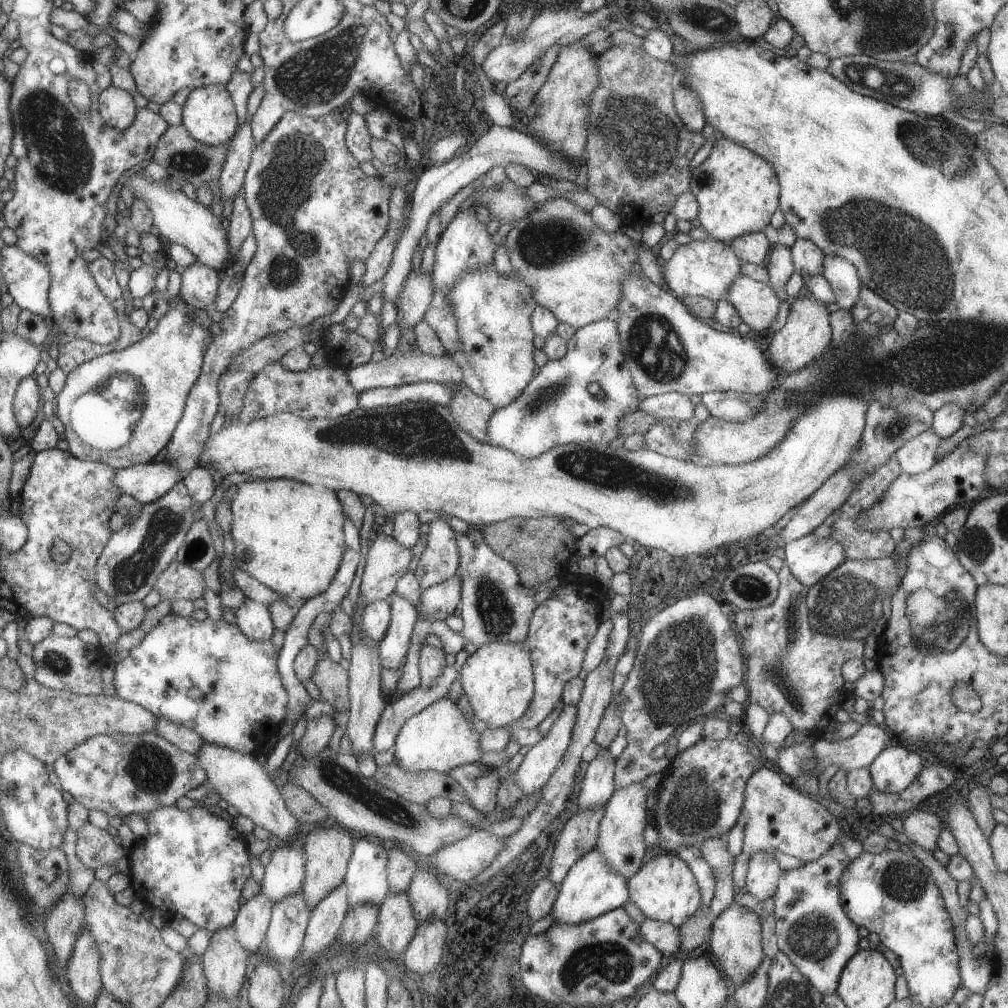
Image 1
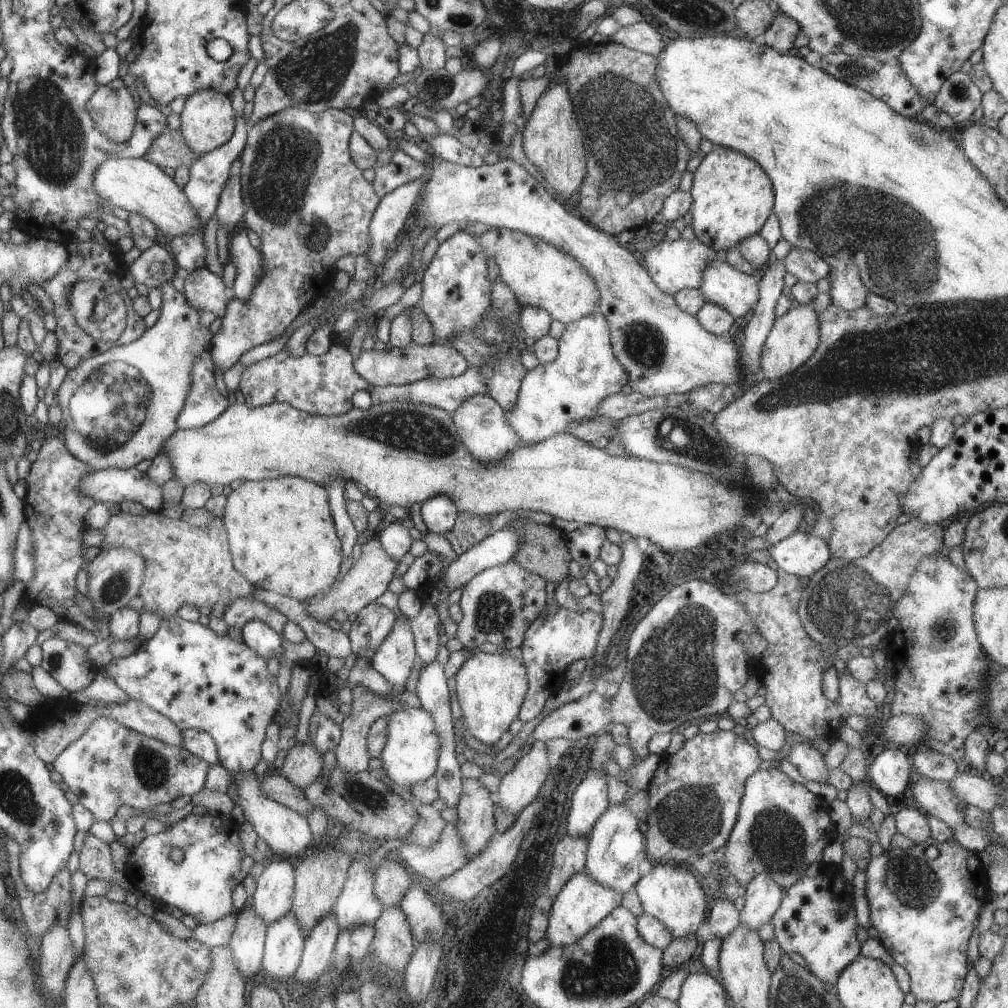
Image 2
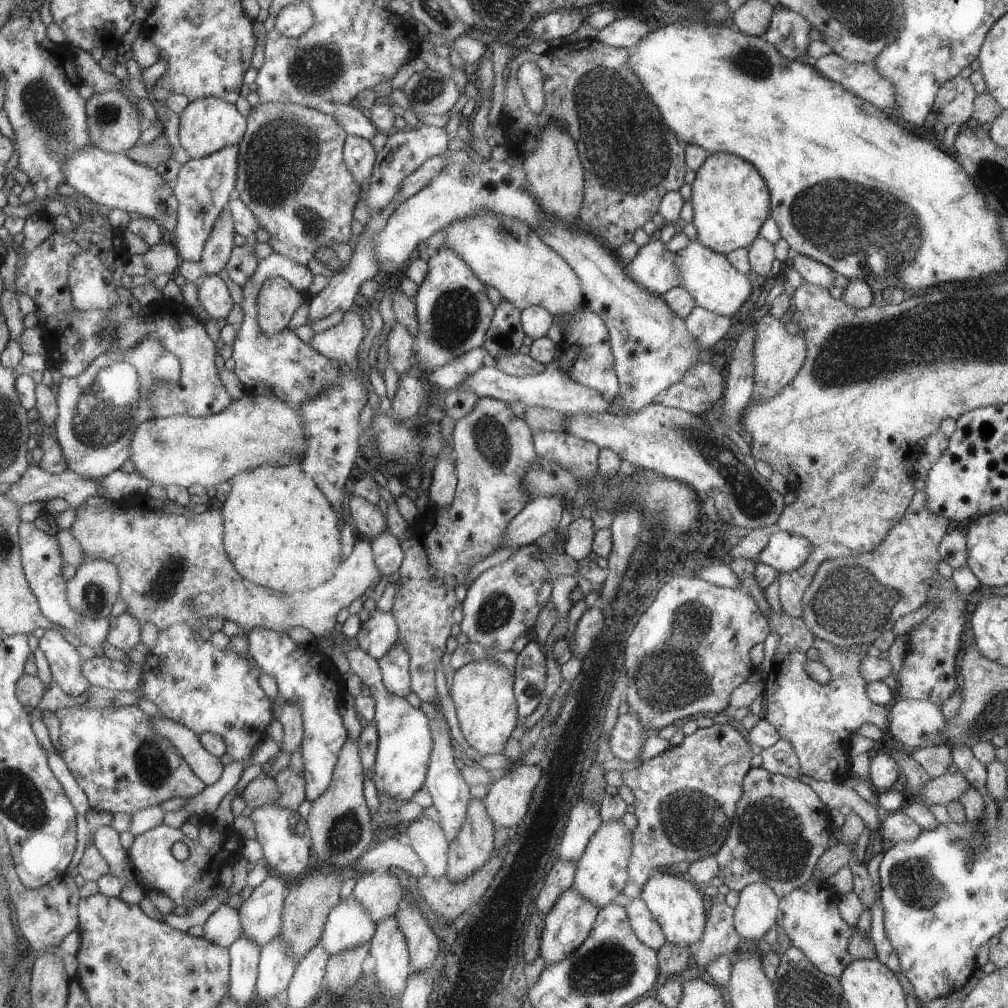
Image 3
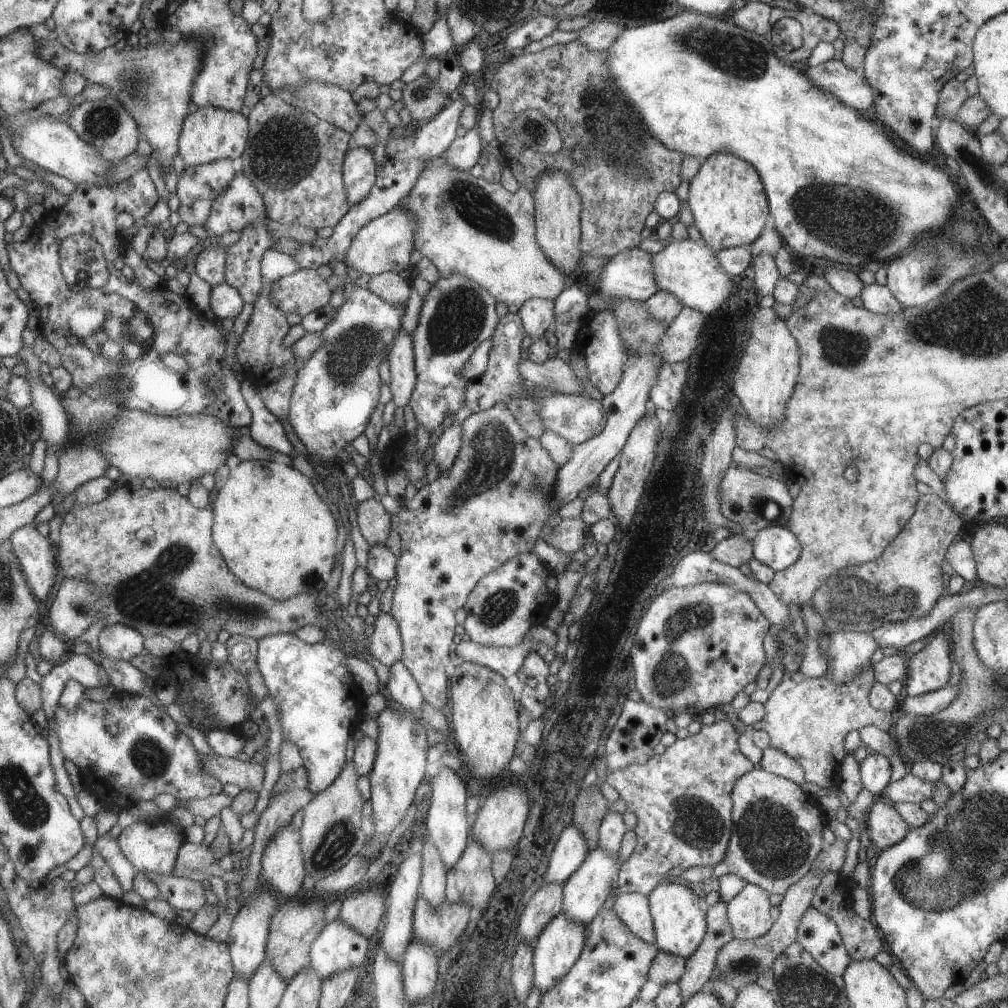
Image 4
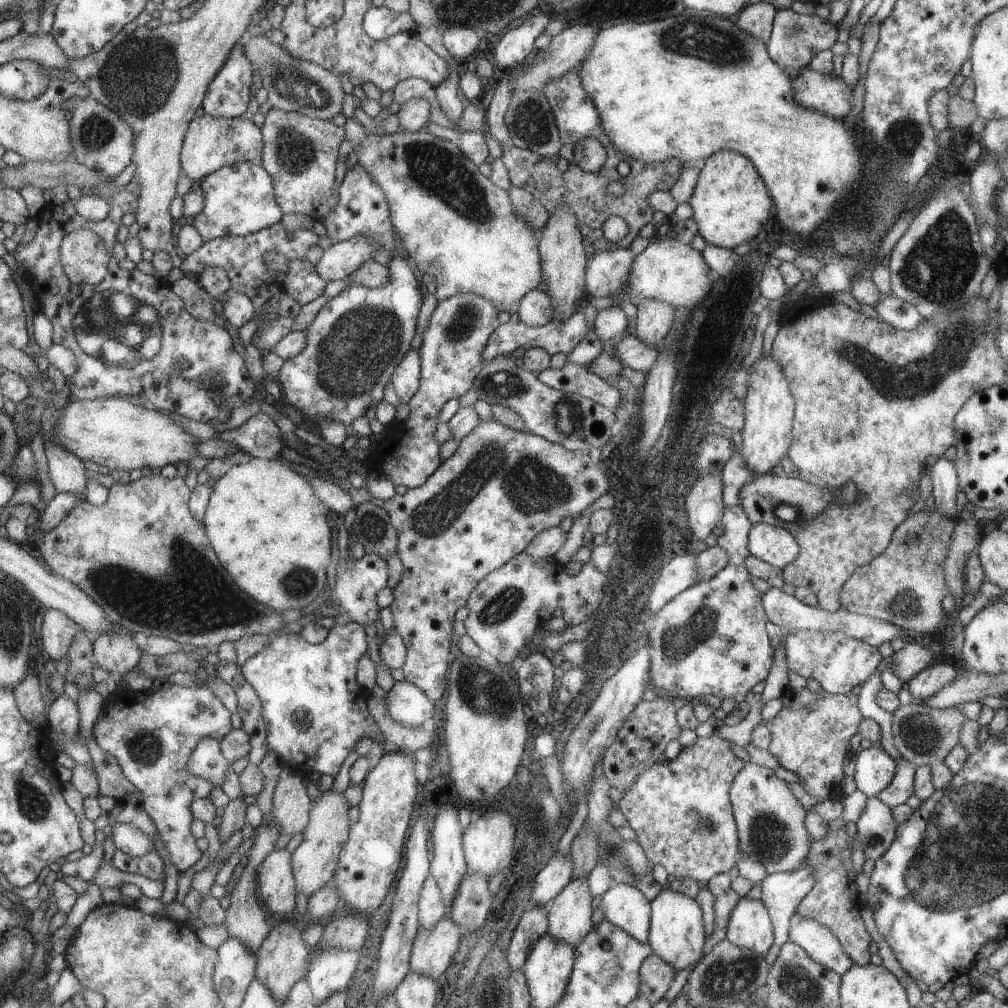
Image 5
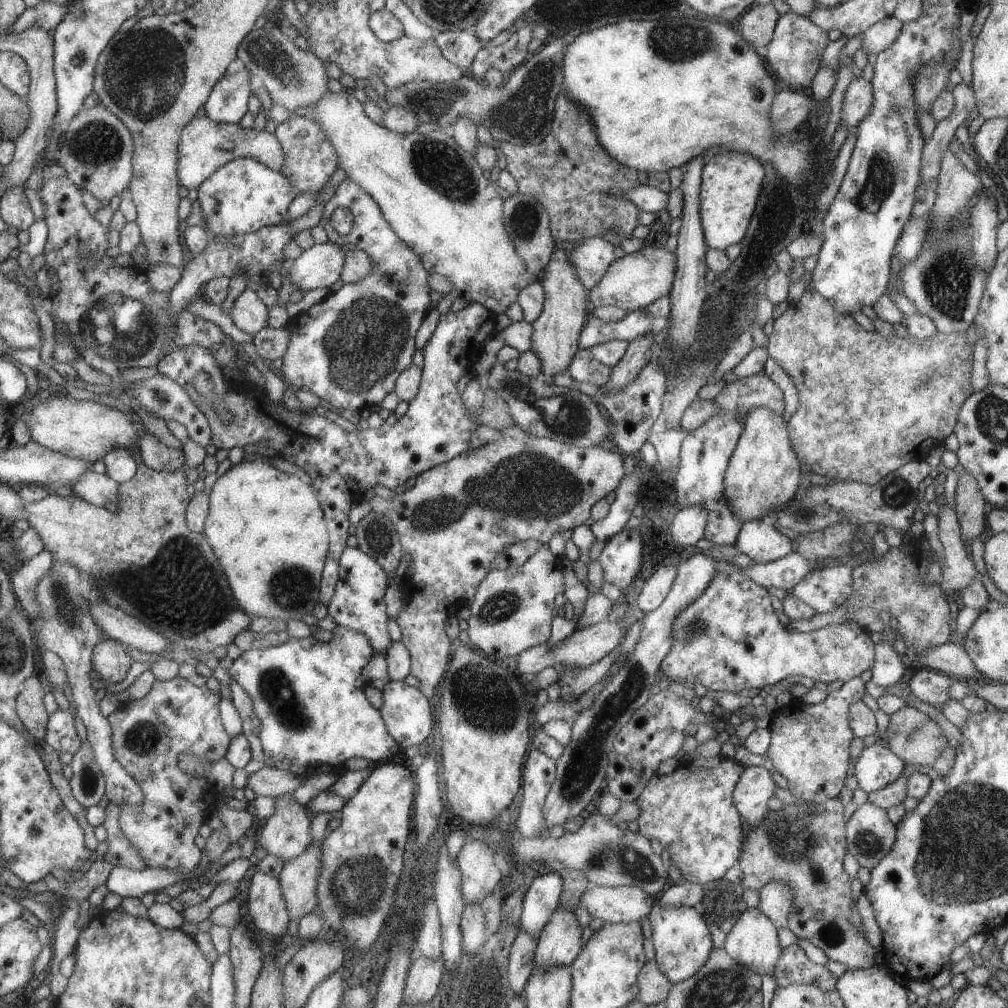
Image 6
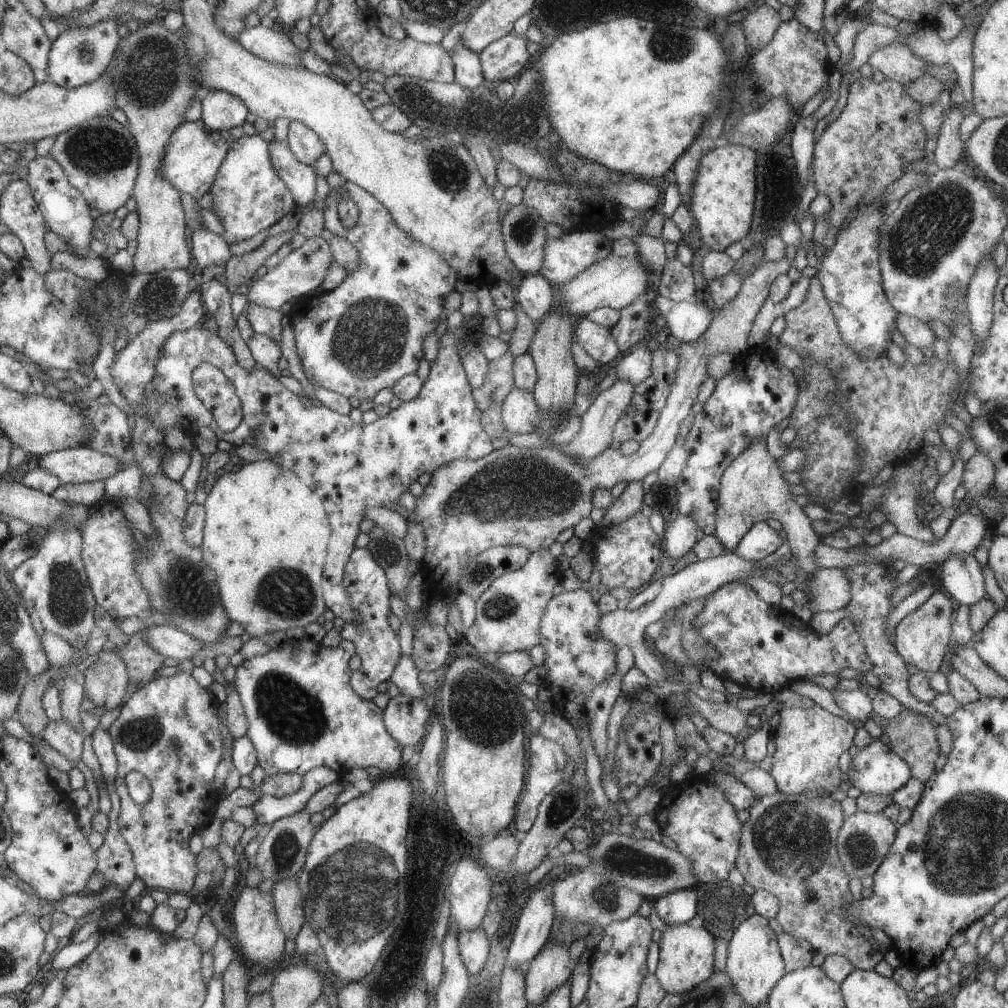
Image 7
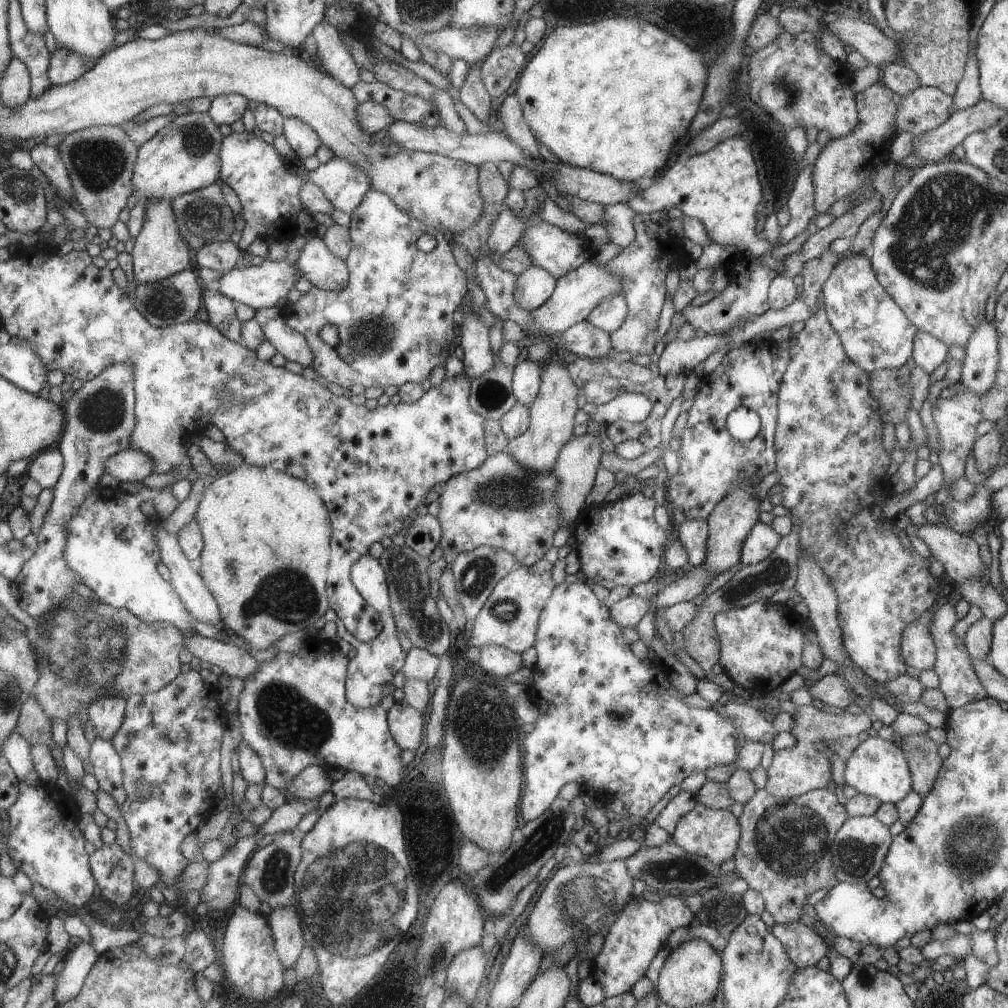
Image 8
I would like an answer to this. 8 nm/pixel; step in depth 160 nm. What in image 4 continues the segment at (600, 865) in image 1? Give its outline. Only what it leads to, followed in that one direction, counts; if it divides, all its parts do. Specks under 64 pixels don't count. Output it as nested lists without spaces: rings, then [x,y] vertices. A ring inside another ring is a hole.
[[[557,913],[551,920],[546,922],[543,930],[537,935],[533,944],[532,971],[533,985],[540,994],[552,987],[577,960],[585,940],[585,925],[580,922],[570,921],[565,913]]]

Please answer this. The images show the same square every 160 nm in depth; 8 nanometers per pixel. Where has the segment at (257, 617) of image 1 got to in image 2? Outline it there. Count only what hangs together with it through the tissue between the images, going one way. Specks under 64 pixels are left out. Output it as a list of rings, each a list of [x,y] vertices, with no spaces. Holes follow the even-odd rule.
[[[248,620],[241,626],[242,642],[265,660],[273,654],[281,657],[281,636],[260,620]]]

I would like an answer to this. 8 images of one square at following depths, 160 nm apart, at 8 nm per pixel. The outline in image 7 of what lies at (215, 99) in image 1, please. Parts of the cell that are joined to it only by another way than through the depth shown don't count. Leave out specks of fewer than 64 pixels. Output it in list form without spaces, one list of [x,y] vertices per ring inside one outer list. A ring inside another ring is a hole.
[[[201,118],[193,122],[183,121],[166,142],[160,162],[160,173],[180,193],[187,193],[194,199],[199,199],[202,194],[208,192],[233,140],[235,139],[228,131],[209,130]],[[286,139],[268,142],[271,166],[277,176],[291,192],[295,204],[304,206],[313,199],[315,192],[315,171],[311,165],[301,164],[290,151]]]

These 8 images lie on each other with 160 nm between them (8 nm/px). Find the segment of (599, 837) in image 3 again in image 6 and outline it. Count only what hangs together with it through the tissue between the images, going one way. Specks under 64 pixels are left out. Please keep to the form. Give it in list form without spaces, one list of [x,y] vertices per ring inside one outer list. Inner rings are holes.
[[[558,904],[536,936],[534,965],[542,969],[569,966],[582,948],[582,934],[574,910]]]

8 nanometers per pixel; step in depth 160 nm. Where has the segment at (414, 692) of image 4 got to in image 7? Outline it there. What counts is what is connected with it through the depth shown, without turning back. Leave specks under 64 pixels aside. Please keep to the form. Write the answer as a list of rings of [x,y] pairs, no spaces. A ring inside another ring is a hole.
[[[399,691],[382,710],[382,721],[389,733],[402,747],[420,742],[430,720],[429,710],[417,697]]]

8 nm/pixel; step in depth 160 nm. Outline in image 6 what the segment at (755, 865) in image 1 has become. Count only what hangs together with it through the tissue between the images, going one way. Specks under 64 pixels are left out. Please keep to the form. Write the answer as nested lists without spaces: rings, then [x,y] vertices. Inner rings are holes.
[[[749,907],[739,915],[739,918],[725,935],[723,948],[731,958],[750,968],[750,971],[760,975],[771,974],[781,950],[777,942],[776,926],[758,907]]]

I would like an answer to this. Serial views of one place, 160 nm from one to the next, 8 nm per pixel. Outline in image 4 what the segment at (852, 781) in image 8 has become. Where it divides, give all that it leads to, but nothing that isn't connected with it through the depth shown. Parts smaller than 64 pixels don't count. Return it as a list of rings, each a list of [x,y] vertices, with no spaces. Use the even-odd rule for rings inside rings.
[[[868,751],[867,757],[857,767],[862,788],[880,796],[890,783],[892,773],[887,757]]]

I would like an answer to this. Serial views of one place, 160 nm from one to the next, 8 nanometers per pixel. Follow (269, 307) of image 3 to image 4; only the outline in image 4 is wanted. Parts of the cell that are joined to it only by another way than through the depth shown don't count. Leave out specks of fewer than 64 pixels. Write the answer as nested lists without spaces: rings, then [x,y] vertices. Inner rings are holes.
[[[299,269],[272,282],[268,299],[284,315],[293,313],[303,318],[325,306],[331,293],[314,269]]]

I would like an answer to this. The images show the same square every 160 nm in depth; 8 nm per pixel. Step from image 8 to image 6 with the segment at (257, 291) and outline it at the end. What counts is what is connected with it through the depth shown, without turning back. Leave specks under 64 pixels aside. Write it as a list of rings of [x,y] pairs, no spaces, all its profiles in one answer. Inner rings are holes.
[[[335,243],[314,244],[292,260],[288,279],[303,292],[331,286],[340,279],[344,258],[345,252]]]

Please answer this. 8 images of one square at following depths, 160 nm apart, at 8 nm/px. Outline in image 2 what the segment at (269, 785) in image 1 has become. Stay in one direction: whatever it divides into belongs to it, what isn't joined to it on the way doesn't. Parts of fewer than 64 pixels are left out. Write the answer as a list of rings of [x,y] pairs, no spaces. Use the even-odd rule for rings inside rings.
[[[252,770],[229,773],[229,778],[228,787],[233,788],[234,805],[241,808],[244,820],[251,824],[258,838],[266,843],[271,852],[279,856],[292,861],[301,857],[307,846],[313,843],[313,835],[309,831],[306,818],[265,796],[262,791],[262,780],[259,780]]]

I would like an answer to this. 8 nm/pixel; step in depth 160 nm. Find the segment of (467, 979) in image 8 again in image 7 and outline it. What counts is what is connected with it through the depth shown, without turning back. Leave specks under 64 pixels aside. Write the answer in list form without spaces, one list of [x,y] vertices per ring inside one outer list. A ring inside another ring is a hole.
[[[481,927],[473,930],[460,930],[457,935],[461,960],[471,975],[476,975],[488,955],[488,942]]]

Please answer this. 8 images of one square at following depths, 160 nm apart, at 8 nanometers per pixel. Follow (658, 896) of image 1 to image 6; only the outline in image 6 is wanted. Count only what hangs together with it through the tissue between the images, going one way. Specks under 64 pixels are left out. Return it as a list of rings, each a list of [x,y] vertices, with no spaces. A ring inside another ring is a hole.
[[[655,899],[654,905],[648,914],[650,922],[651,935],[650,944],[653,945],[655,956],[654,959],[658,964],[659,970],[672,982],[676,983],[680,980],[689,978],[701,968],[701,965],[707,960],[711,947],[711,938],[707,931],[706,920],[688,906],[665,906],[657,903]]]

